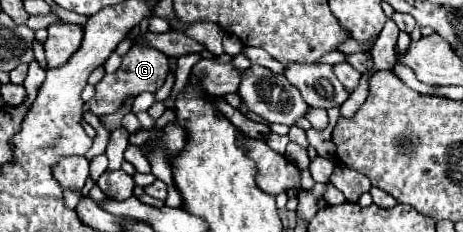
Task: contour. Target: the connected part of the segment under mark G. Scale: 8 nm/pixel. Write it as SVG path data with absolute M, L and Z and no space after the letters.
M133 45L127 51L127 55L123 55L121 67L113 75L105 75L97 83L97 93L89 103L83 105L83 111L93 111L97 117L107 115L107 113L115 113L121 107L121 103L125 101L125 97L139 95L143 91L157 91L165 83L167 71L169 71L169 57L167 55L163 55L157 49L151 49L147 45Z

